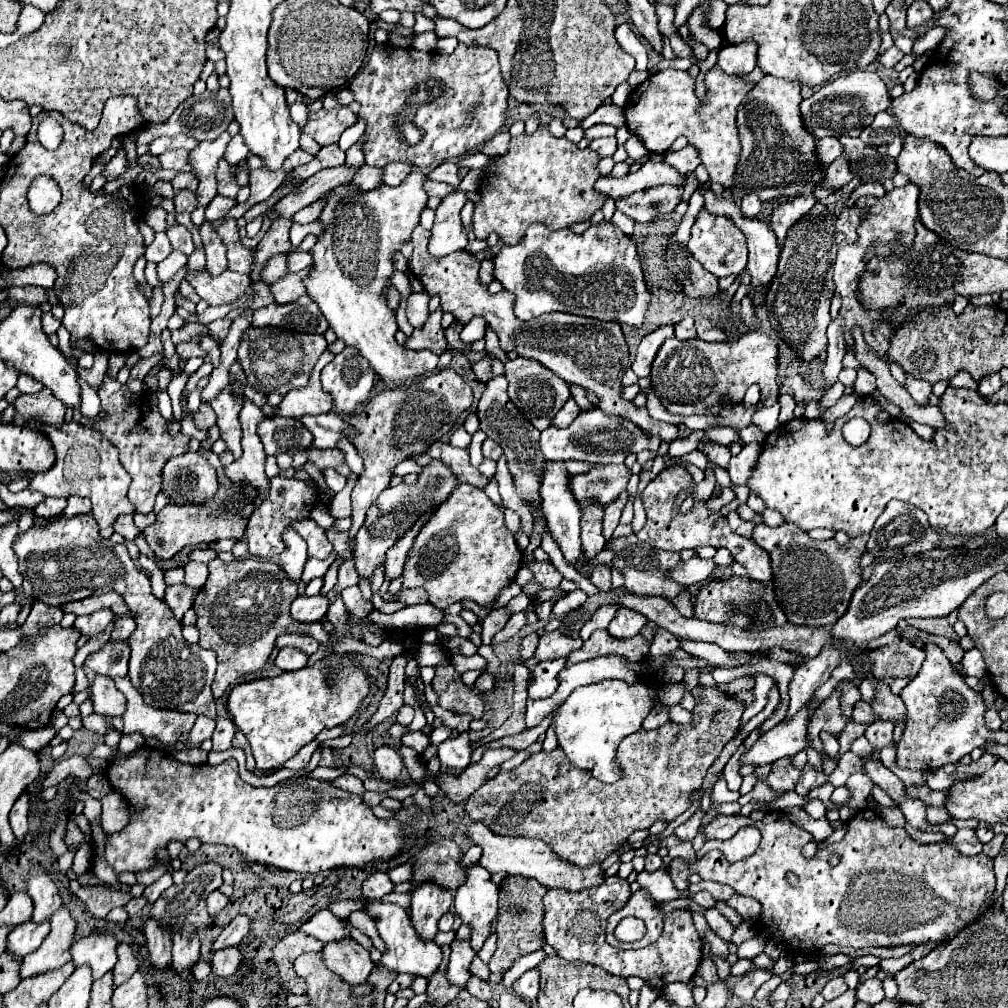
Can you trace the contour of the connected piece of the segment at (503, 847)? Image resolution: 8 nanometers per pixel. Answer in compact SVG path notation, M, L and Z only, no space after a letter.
M472 822L466 830L466 834L474 840L474 844L482 846L482 858L480 866L486 868L488 872L506 872L506 874L520 874L538 880L540 884L548 888L564 888L564 890L584 890L592 886L600 886L604 882L604 870L600 864L590 864L590 866L576 866L568 860L560 860L556 852L552 852L550 844L542 840L532 840L532 838L510 838L510 836L496 836L490 832L484 824Z

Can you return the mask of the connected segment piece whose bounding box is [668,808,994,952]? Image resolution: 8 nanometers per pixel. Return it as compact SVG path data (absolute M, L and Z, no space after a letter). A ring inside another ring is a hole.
M870 808L858 812L848 822L848 834L842 842L820 848L820 852L810 860L804 860L800 850L806 840L812 840L812 834L794 826L784 812L766 812L766 816L752 826L762 832L762 842L750 858L730 864L720 850L712 850L704 858L696 858L689 865L680 858L673 858L668 872L678 890L688 889L688 878L693 873L702 876L702 880L734 884L736 894L750 896L760 902L762 912L758 922L762 922L762 930L768 932L768 936L772 936L774 940L786 942L798 950L804 948L818 952L826 944L836 944L842 948L936 944L948 940L948 936L954 936L964 924L974 920L980 914L980 908L982 912L990 908L990 904L986 904L986 898L990 898L994 890L994 872L992 860L986 854L964 856L950 842L914 842L914 838L910 838L904 828L888 826L886 820ZM830 852L842 854L842 862L836 868L828 864ZM788 872L798 876L796 886L788 884Z

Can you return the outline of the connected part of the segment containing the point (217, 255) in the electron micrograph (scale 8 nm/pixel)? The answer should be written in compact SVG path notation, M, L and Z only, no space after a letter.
M204 222L200 226L200 236L204 242L204 250L206 250L206 268L218 276L220 272L224 272L226 266L226 244L222 242L222 238L216 234L216 230L212 228L212 222Z

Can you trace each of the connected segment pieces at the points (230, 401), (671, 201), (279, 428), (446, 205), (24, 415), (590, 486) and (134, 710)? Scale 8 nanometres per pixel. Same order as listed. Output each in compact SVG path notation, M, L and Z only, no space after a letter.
M224 388L212 402L210 406L214 408L217 415L217 426L220 426L222 438L228 444L228 450L232 450L234 458L240 456L240 438L242 438L242 426L240 426L239 412L242 408L242 400L234 396L232 388Z
M668 186L648 188L634 192L628 198L618 198L615 207L636 222L650 222L658 214L672 212L680 202L680 194L682 188L668 188Z
M282 416L264 418L258 424L258 436L268 456L276 456L278 450L294 456L296 452L306 450L313 442L310 430L306 430L300 420Z
M452 192L448 194L440 206L436 208L436 218L434 226L430 230L430 242L428 242L428 252L434 258L446 256L456 250L464 250L468 244L468 238L462 230L460 222L460 208L466 202L466 192Z
M44 388L36 394L20 394L14 406L16 406L14 422L18 426L24 426L30 418L38 418L42 424L60 426L66 414L66 404L58 400L50 388Z
M624 464L596 466L588 474L572 476L572 492L576 492L578 502L586 500L586 496L596 496L596 500L606 506L614 502L622 490L626 490L630 476L632 472Z
M128 676L114 680L114 682L116 682L116 688L128 700L128 708L122 716L124 734L140 732L146 738L156 738L164 744L174 744L182 732L190 732L190 728L194 726L196 716L192 716L192 714L184 714L184 712L176 712L176 710L160 710L160 708L148 706L142 700L140 692L130 684Z

